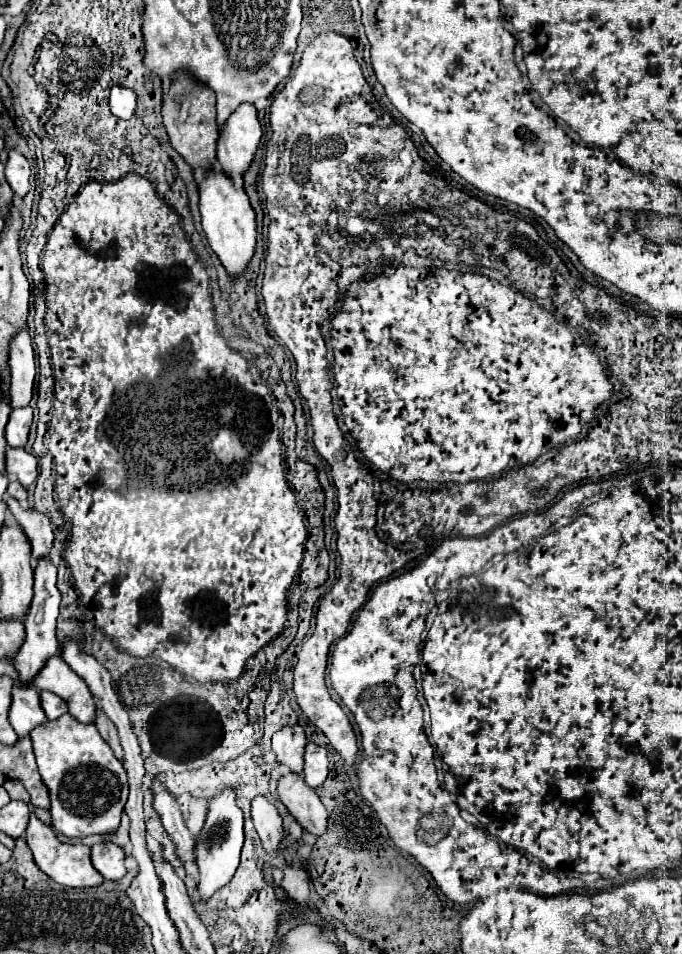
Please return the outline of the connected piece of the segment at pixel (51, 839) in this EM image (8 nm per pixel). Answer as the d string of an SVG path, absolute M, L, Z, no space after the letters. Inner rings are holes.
M31 812L31 822L25 834L25 840L33 852L33 860L39 866L41 872L45 872L49 878L53 878L57 884L69 886L69 888L93 888L93 886L101 886L103 876L99 876L99 872L95 872L95 868L91 866L89 860L89 848L83 844L71 846L71 844L61 844L51 826L41 824L41 820Z

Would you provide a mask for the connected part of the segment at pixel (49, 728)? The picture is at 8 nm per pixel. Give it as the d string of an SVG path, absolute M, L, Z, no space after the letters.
M63 714L57 720L49 720L47 724L39 724L31 730L33 752L37 758L39 774L49 788L51 794L51 826L63 832L69 838L81 838L91 834L113 834L121 824L121 812L127 802L127 774L123 772L123 764L115 758L111 748L99 736L95 724L81 724L71 714Z

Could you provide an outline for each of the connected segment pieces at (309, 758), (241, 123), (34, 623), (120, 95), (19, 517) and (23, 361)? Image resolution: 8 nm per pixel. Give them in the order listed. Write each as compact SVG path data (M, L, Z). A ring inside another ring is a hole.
M309 742L305 746L305 766L303 766L303 776L311 788L317 788L325 782L329 774L329 758L327 758L327 748L317 746L315 742Z
M245 102L219 128L217 160L221 168L231 174L231 178L243 176L255 156L259 140L261 126L257 120L257 110L253 104Z
M39 560L35 566L35 596L25 620L25 630L27 630L27 640L23 644L23 648L19 650L19 656L13 660L19 678L23 682L33 682L35 672L39 672L39 668L43 668L43 660L47 660L49 656L57 654L59 650L59 642L55 636L55 620L59 616L59 602L61 602L61 594L57 590L57 568L49 562L49 560Z
M113 86L111 88L111 98L109 98L109 106L111 112L121 118L121 120L129 120L135 114L135 106L137 106L137 96L131 88L125 86Z
M15 498L7 500L7 508L11 510L11 514L15 516L15 520L19 522L19 526L23 528L25 536L29 538L29 544L33 548L33 556L39 558L49 558L49 550L53 546L53 530L49 524L49 518L37 510L29 510L29 508L21 508L21 504Z
M27 330L15 336L15 344L11 344L11 388L9 388L9 404L11 408L29 406L33 396L33 380L35 380L35 352L31 348L31 338Z

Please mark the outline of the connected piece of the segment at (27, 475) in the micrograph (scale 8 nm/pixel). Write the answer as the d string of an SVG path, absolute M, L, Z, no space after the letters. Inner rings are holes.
M7 448L7 472L13 474L25 488L29 488L37 478L37 464L37 456L23 448Z

